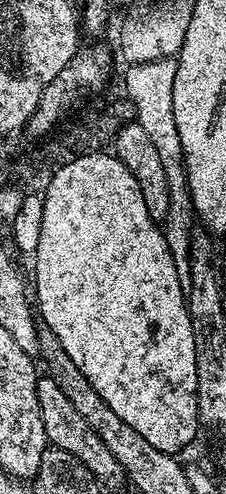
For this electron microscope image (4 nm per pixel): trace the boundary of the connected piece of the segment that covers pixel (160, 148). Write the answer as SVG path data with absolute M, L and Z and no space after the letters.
M164 57L156 61L131 64L126 69L124 76L124 90L127 98L135 106L135 121L142 130L149 135L150 142L157 149L158 158L161 159L162 170L166 175L169 189L169 207L167 216L162 221L162 231L166 238L167 248L174 260L178 282L183 288L188 289L190 282L189 250L192 248L195 212L193 202L189 196L188 177L184 170L184 155L181 152L181 138L174 121L174 74L177 73L176 60L173 57Z

